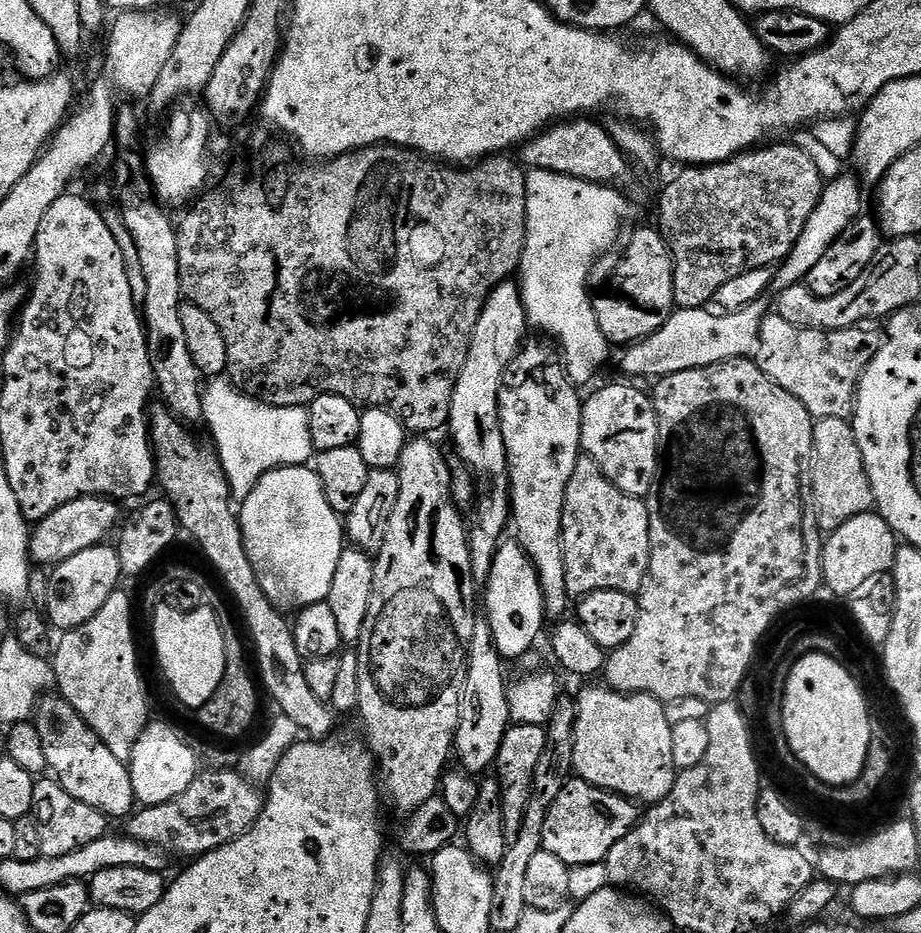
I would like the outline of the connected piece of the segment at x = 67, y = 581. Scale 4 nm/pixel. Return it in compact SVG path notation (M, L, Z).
M112 546L82 550L82 554L74 554L74 558L55 565L48 577L46 598L46 615L51 627L56 630L77 628L94 618L94 614L102 610L110 594L121 587L120 580L122 581L120 559Z

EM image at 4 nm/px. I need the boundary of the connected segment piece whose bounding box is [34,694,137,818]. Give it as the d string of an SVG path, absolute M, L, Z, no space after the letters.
M59 694L40 696L35 707L34 723L38 738L42 738L48 772L62 786L62 790L66 790L66 794L78 798L78 802L86 802L86 806L94 806L94 810L109 818L124 818L133 811L137 799L128 764L110 754L110 746L94 734L91 726L80 717L78 710L74 710L74 706L70 706L68 700Z

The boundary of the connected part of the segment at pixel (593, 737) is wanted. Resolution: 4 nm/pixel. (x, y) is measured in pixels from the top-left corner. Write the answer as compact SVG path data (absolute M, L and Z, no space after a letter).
M607 686L588 688L580 697L575 697L576 725L572 728L572 770L579 779L615 792L644 806L651 806L666 798L674 786L678 769L670 747L672 725L666 720L665 705L652 696L630 696L614 692Z

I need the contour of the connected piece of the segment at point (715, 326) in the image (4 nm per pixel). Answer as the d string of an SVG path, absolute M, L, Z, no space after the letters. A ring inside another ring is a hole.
M761 298L742 310L723 314L717 314L707 307L673 311L672 317L657 332L637 344L627 345L621 351L624 353L620 356L620 368L628 376L659 378L682 370L694 370L702 366L721 364L727 360L751 357L756 351L762 322L770 308L769 301L768 304L766 301L767 299Z

